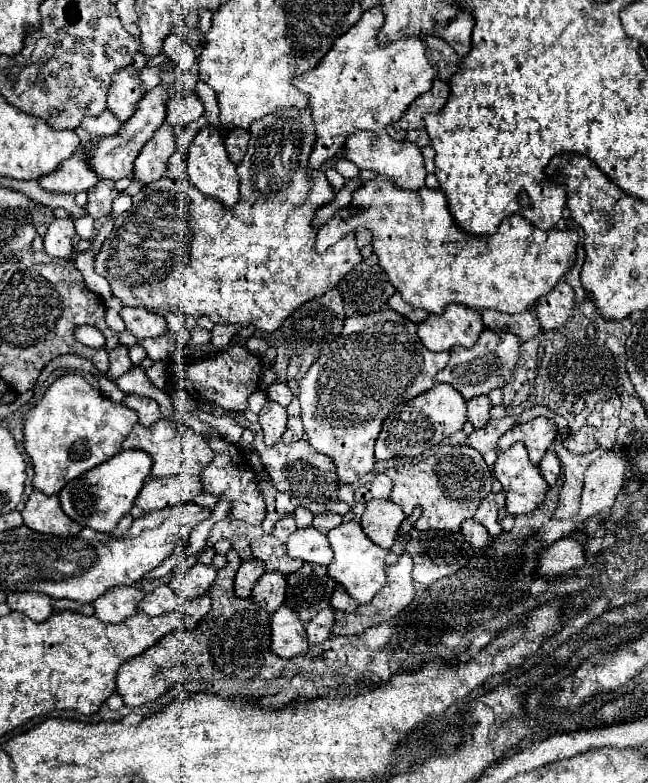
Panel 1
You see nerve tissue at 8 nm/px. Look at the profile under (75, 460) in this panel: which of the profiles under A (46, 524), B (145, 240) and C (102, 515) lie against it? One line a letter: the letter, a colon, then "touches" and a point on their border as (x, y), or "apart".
A: touches (44, 493)
B: apart
C: touches (89, 469)

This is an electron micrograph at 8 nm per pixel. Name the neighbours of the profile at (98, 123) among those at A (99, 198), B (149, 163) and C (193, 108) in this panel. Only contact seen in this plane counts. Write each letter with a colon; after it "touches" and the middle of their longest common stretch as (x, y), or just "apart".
A: apart
B: apart
C: apart

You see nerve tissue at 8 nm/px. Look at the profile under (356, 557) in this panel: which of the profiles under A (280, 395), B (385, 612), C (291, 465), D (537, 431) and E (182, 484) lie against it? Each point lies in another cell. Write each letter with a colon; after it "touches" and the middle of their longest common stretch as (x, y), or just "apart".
A: apart
B: touches (378, 591)
C: apart
D: apart
E: apart

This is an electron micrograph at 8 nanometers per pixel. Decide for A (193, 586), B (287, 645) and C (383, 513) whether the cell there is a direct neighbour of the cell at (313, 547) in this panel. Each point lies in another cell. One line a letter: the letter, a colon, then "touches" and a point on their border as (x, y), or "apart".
A: apart
B: apart
C: apart

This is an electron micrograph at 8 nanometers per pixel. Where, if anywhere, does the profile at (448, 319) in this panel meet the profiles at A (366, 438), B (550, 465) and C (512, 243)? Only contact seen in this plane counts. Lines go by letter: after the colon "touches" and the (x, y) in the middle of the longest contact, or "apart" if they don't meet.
A: touches (425, 345)
B: apart
C: touches (456, 303)

